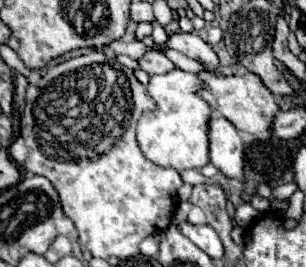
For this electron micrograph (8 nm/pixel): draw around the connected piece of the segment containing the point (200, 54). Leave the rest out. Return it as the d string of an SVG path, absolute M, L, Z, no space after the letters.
M187 32L169 34L165 46L171 48L171 50L183 52L183 54L189 56L189 58L195 58L195 60L205 62L211 70L217 68L217 62L219 62L219 60L217 60L215 50L213 50L205 40L201 40L197 34L187 34Z

